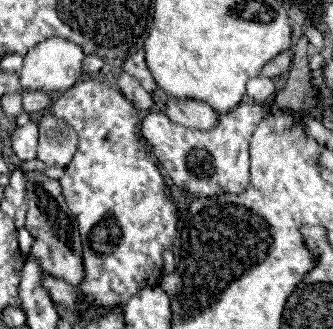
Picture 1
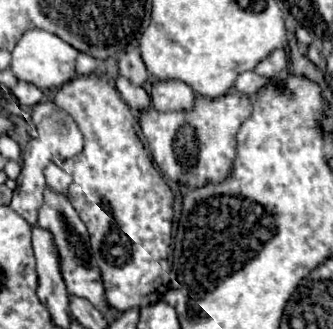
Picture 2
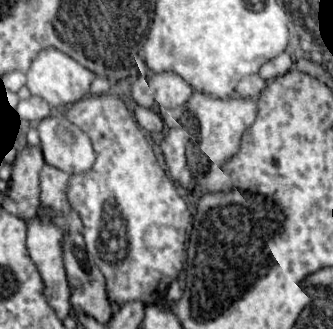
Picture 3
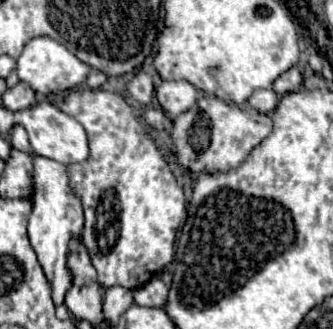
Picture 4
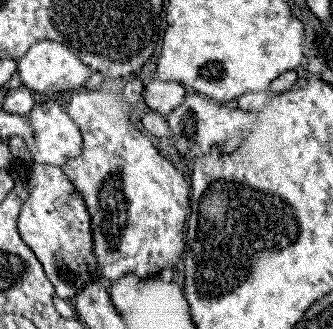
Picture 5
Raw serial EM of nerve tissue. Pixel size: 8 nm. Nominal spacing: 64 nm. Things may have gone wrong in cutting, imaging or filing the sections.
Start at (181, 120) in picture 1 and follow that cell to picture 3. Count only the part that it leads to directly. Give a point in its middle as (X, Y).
(166, 89)

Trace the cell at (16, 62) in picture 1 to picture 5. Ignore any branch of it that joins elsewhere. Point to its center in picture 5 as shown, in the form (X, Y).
(0, 71)

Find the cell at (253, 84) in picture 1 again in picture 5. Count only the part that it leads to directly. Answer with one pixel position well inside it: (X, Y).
(253, 103)

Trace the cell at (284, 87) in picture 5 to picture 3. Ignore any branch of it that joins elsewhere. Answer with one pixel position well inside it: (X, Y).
(276, 67)

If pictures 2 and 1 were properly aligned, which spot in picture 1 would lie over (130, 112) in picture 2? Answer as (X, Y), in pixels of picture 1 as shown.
(134, 115)

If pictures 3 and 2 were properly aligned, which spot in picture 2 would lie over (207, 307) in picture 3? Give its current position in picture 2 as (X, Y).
(194, 286)

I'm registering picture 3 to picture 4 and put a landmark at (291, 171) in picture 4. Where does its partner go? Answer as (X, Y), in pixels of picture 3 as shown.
(282, 159)

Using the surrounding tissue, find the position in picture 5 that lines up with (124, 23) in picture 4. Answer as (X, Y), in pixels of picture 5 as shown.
(125, 23)

